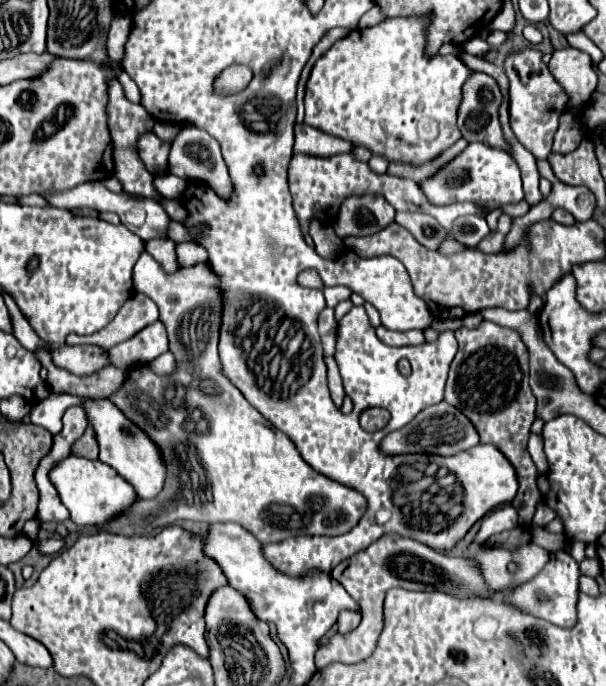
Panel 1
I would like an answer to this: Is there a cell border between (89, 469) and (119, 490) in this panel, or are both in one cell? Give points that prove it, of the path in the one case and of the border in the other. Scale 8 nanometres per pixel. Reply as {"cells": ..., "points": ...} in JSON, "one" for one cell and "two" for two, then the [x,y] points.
{"cells":"one","points":[[107,487]]}

